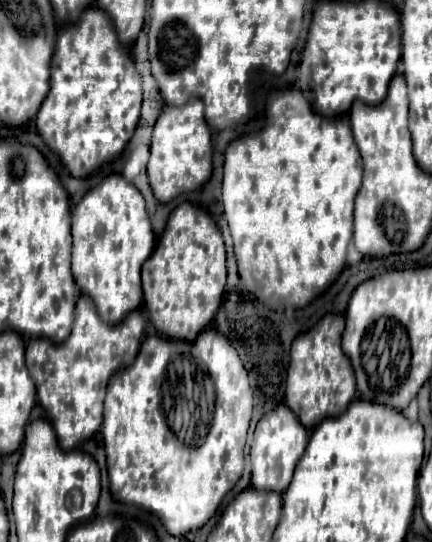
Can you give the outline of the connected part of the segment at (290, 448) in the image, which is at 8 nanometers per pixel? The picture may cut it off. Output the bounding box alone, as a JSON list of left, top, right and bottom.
[252,404,308,492]

